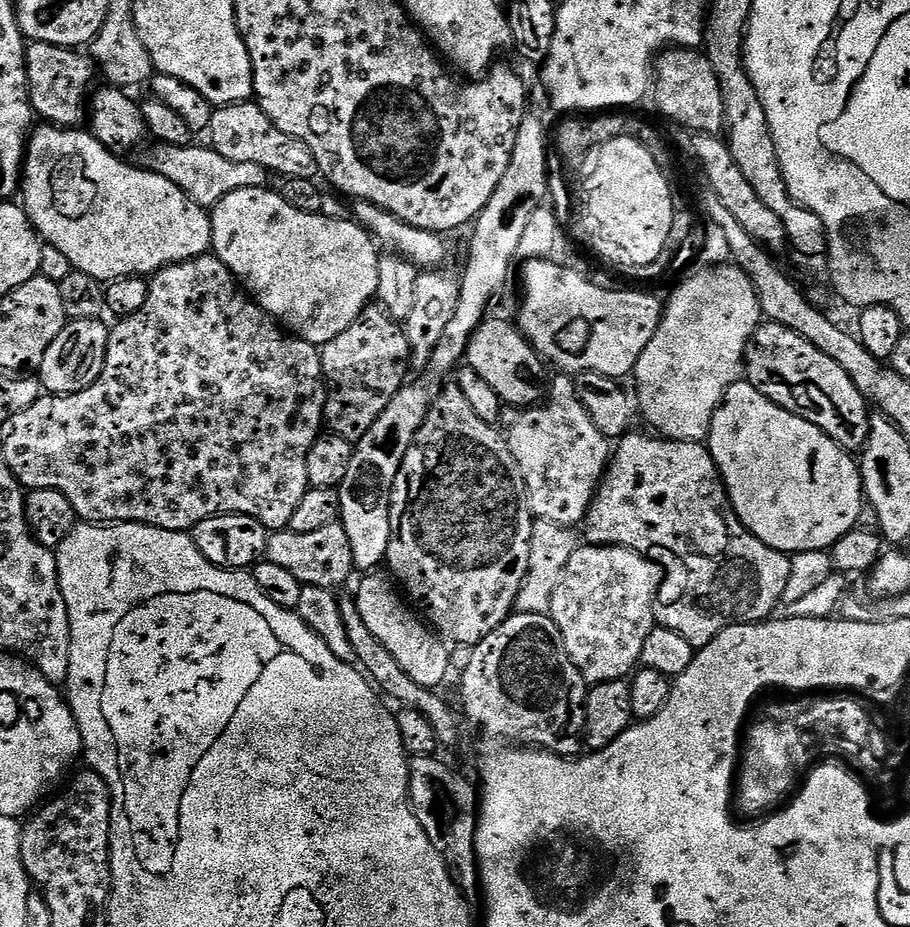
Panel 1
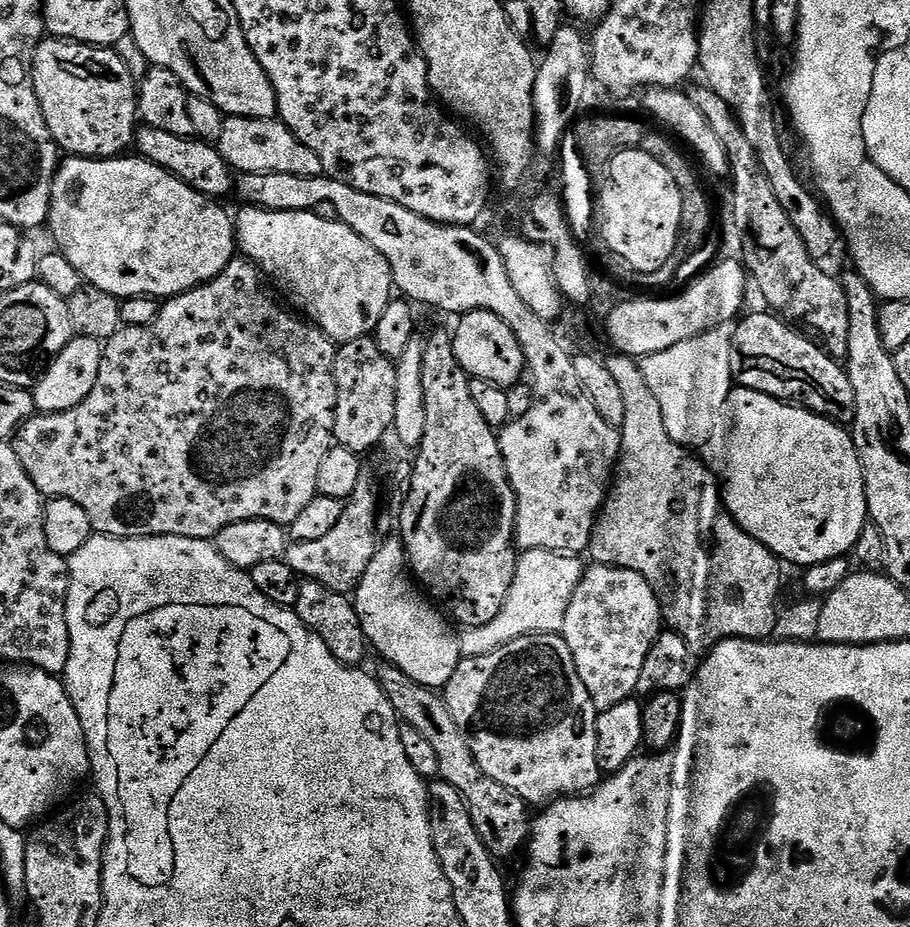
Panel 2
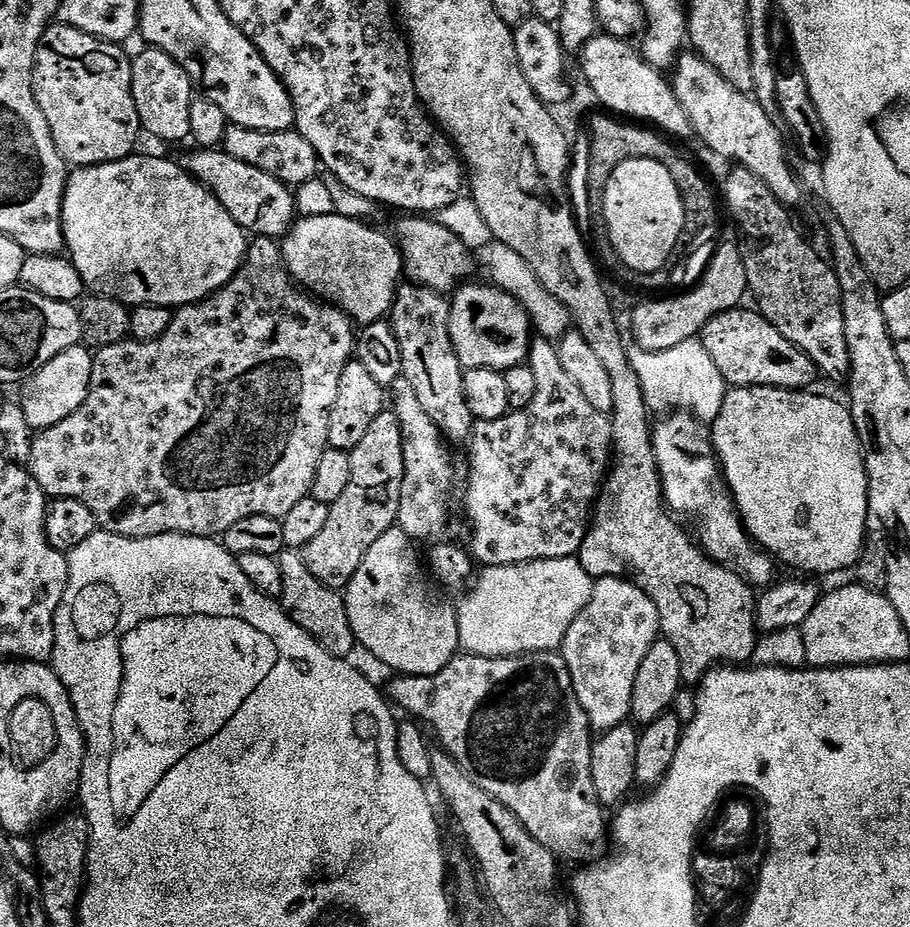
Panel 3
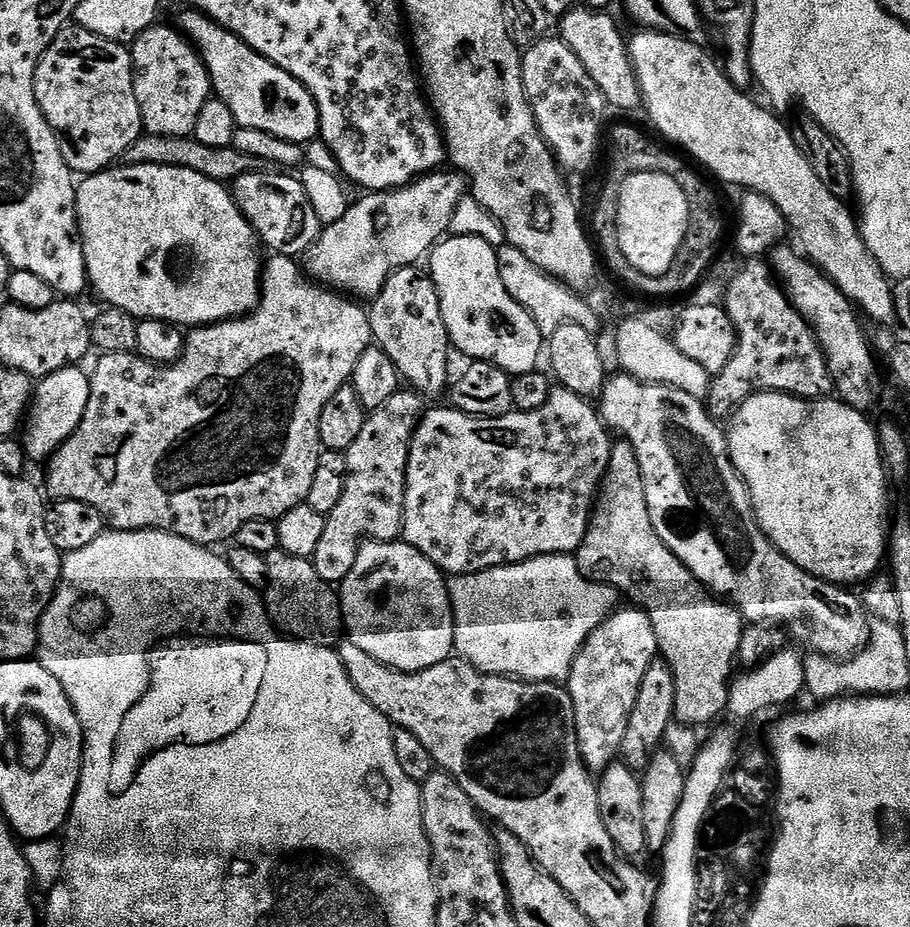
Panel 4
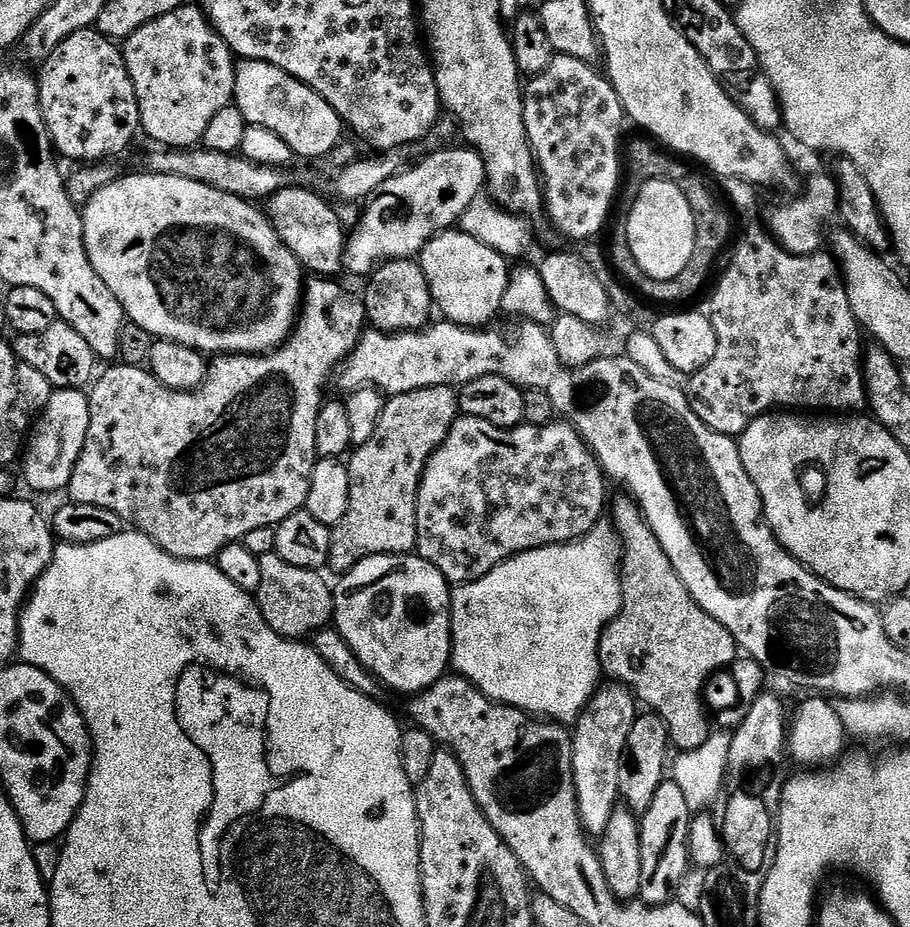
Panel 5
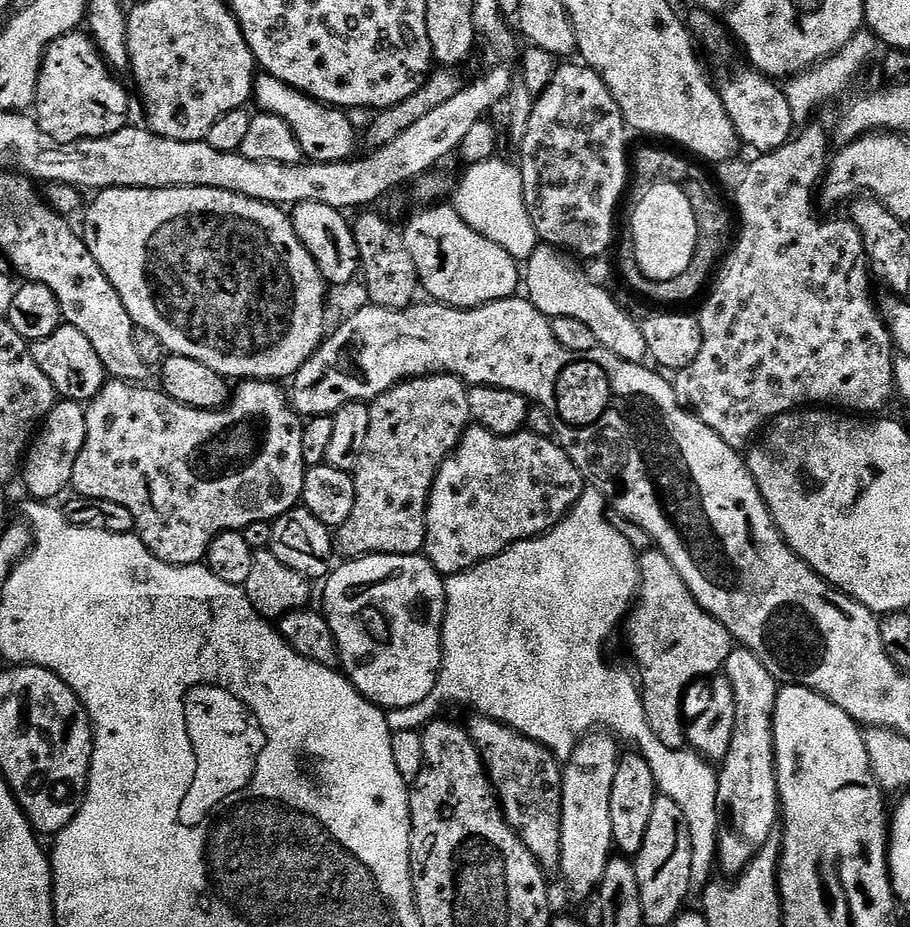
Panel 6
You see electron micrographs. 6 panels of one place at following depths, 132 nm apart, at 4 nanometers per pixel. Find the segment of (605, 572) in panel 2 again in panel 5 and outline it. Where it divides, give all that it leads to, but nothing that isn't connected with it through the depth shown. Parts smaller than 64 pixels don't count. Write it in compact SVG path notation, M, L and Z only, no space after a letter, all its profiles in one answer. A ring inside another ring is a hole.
M615 682L607 686L609 688L601 687L581 712L572 736L572 773L580 822L592 838L604 835L606 822L610 822L618 807L620 770L626 760L630 730L638 715L638 701L629 689Z

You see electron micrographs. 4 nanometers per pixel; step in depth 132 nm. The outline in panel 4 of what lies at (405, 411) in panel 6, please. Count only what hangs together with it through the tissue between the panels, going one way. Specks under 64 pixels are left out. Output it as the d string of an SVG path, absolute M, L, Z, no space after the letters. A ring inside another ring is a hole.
M415 391L395 392L383 406L375 409L365 419L358 438L354 438L354 442L348 447L348 468L346 467L342 498L325 519L322 542L318 542L318 550L314 557L316 572L327 584L336 586L344 581L356 564L356 554L365 541L392 542L401 535L404 526L404 479L408 473L408 448L412 444L416 425L420 423L420 403L421 397Z

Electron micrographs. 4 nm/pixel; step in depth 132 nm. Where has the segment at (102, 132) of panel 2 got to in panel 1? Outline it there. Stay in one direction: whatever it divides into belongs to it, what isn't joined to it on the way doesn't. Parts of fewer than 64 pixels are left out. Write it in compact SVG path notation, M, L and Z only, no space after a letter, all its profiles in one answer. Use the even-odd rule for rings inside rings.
M32 42L27 45L26 51L28 53L28 97L32 100L32 111L41 121L44 122L67 122L69 125L76 126L81 122L80 119L85 119L86 109L90 104L90 93L93 91L94 83L92 79L98 76L98 68L94 63L91 55L85 54L83 51L74 48L63 48L62 46L54 46L53 44L47 44L46 42Z

